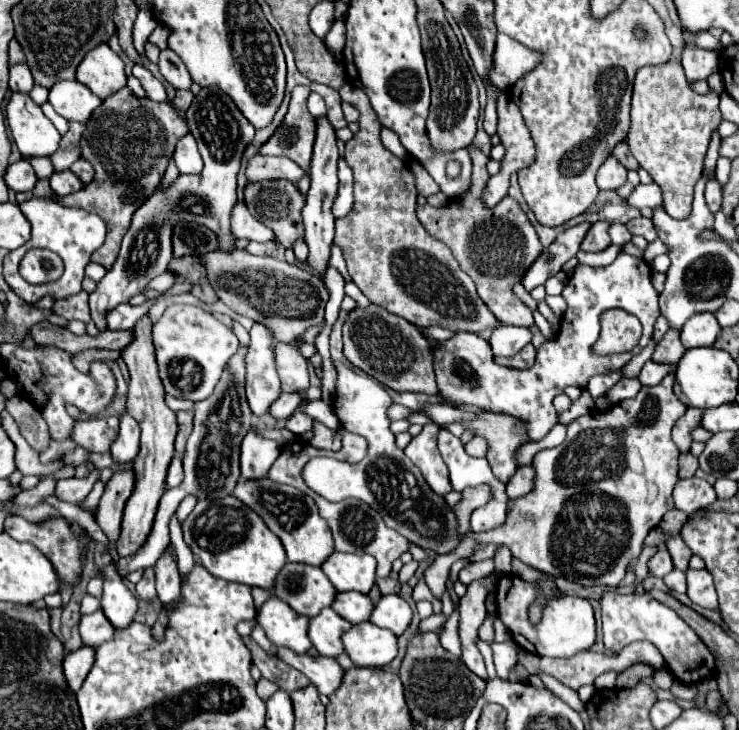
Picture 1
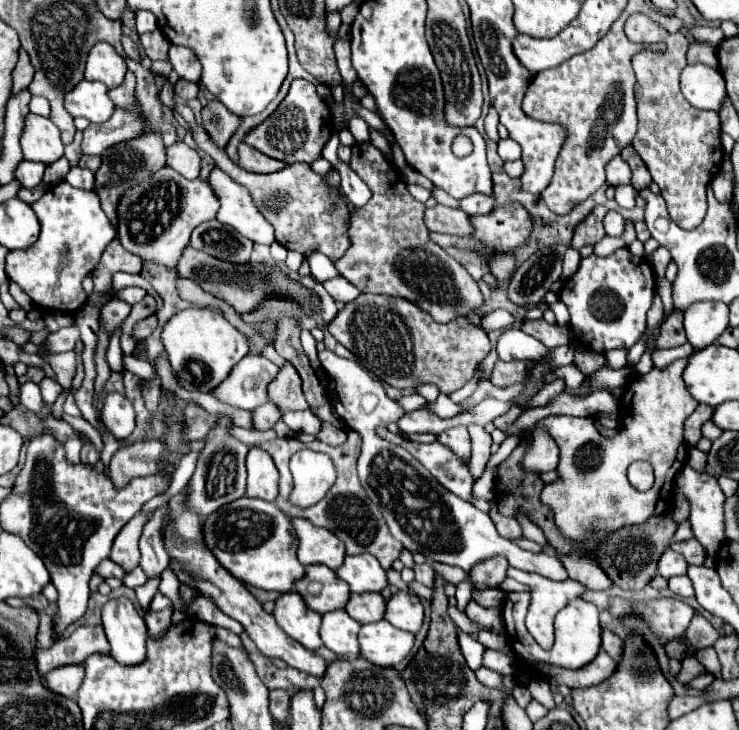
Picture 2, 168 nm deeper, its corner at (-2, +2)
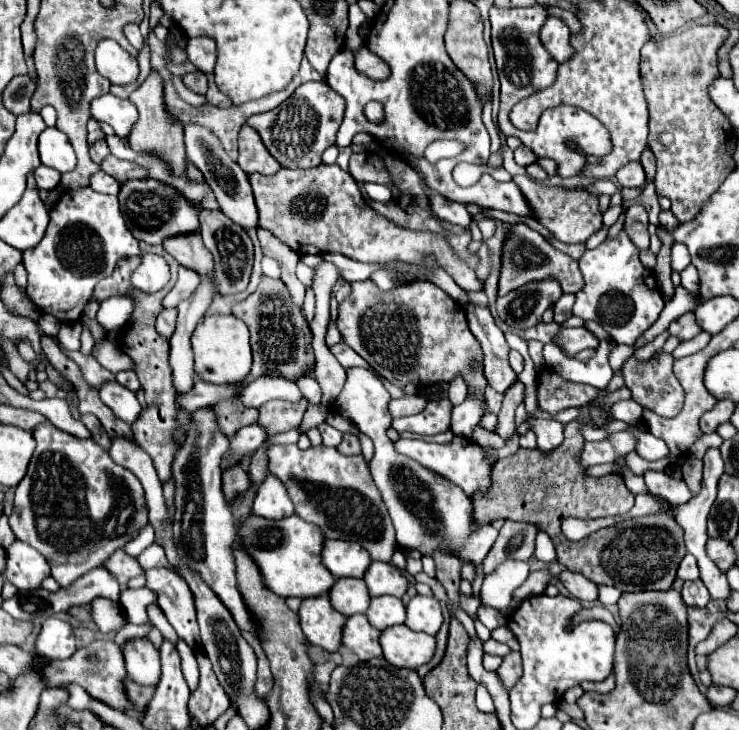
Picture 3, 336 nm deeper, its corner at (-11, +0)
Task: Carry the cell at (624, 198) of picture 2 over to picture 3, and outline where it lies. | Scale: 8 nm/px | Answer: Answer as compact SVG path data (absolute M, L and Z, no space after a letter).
M595 182L593 186L589 186L587 188L587 192L591 192L591 194L595 194L595 196L601 196L601 194L609 194L609 196L613 196L615 192L617 192L617 188L615 188L615 184L613 182Z

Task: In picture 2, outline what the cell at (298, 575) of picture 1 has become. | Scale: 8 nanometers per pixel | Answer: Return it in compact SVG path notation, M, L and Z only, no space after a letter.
M322 564L306 566L306 576L296 582L296 592L302 594L308 608L320 614L344 608L350 598L348 584Z

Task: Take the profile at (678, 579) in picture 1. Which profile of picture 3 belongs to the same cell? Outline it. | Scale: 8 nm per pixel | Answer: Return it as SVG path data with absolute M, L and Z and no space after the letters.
M701 580L685 582L681 596L683 596L683 602L689 606L705 606L709 602L709 592Z

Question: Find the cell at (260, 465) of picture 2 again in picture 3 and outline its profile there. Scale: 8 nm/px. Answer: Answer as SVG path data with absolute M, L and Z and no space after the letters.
M267 474L259 484L253 500L253 512L263 518L285 518L293 514L293 502L285 484L277 476Z

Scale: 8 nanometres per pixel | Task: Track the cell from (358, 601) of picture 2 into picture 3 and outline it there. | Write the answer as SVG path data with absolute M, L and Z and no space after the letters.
M379 596L379 598L371 598L371 604L365 616L371 626L375 626L377 630L383 630L387 626L405 622L405 606L395 596Z

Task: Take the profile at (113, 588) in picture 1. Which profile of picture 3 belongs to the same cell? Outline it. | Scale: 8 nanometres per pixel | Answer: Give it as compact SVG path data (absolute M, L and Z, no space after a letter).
M147 636L127 640L123 646L123 656L131 680L139 684L151 684L151 686L159 682L159 674L161 674L159 650L151 644Z

